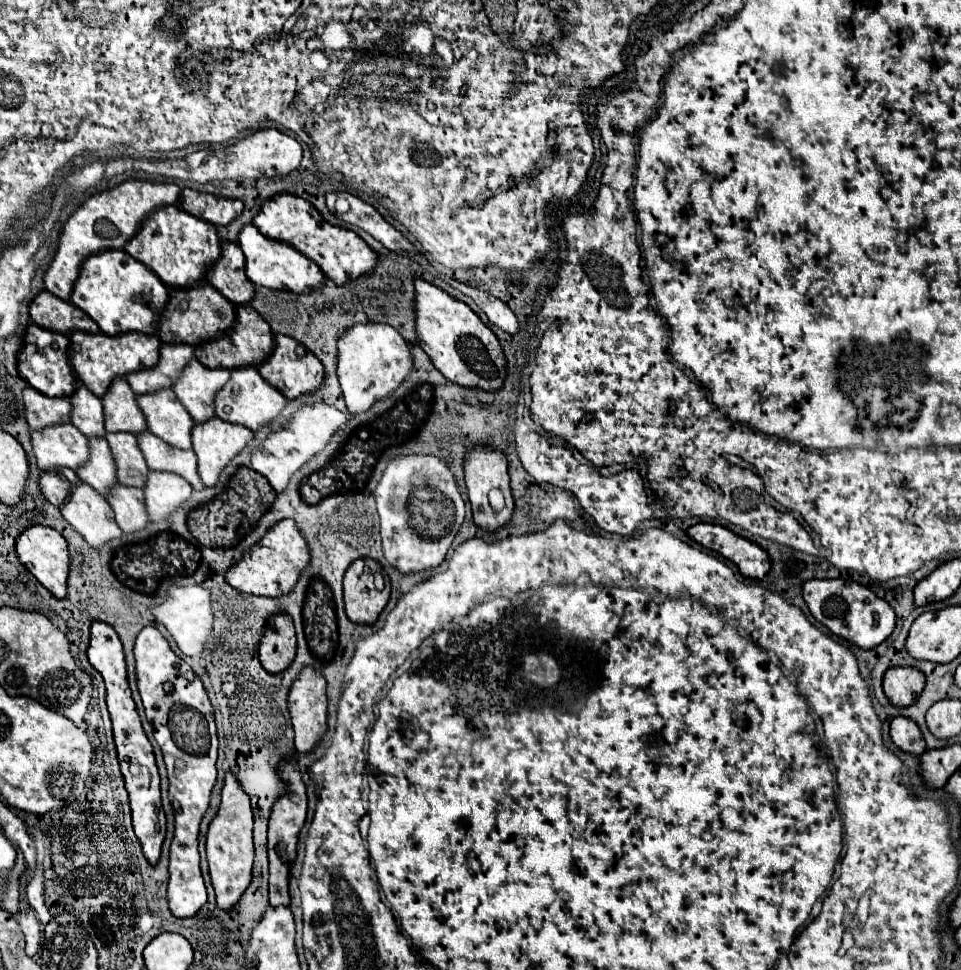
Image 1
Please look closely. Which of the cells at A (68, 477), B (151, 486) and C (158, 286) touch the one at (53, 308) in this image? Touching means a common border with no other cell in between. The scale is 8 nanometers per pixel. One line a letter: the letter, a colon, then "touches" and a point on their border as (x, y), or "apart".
A: apart
B: apart
C: touches (87, 314)

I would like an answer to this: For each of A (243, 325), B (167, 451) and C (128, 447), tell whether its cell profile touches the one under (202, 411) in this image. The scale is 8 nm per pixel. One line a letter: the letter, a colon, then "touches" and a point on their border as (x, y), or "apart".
A: touches (210, 367)
B: apart
C: apart

